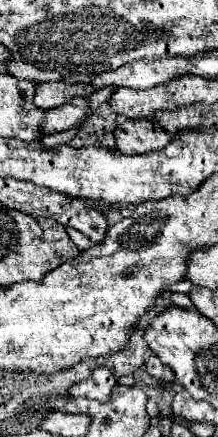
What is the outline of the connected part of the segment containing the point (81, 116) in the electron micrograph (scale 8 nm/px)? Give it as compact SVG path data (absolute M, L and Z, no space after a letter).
M84 97L74 99L72 103L60 105L58 109L46 109L46 117L42 119L42 133L58 133L68 131L74 125L82 125L88 119L88 101Z

